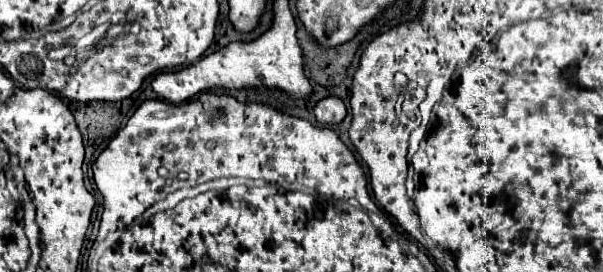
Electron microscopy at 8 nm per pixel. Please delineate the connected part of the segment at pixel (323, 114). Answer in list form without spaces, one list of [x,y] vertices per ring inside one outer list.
[[[326,96],[324,100],[314,104],[314,114],[318,122],[334,124],[346,116],[346,106],[338,96]]]

